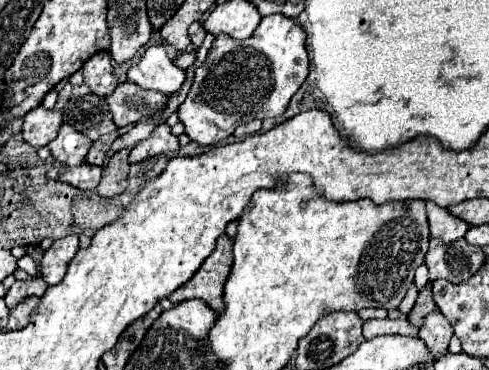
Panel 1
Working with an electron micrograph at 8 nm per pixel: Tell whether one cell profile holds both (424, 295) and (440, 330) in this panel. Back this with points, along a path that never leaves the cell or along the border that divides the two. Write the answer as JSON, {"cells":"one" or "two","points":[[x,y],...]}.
{"cells":"two","points":[[419,328],[420,326],[422,326],[424,316],[426,316],[428,312],[437,309]]}

